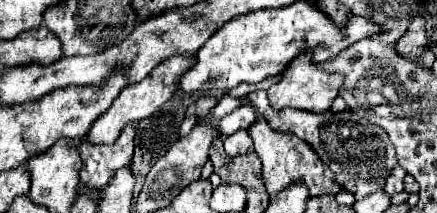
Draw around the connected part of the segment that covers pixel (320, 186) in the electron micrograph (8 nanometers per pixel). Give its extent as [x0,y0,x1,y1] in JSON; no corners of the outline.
[247,114,341,196]

